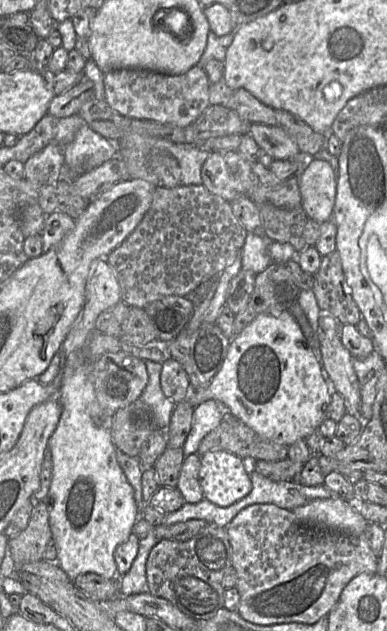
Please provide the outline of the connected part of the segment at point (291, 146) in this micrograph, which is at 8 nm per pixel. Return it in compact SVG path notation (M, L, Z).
M251 123L248 134L260 149L274 160L293 160L298 164L297 176L314 159L314 156L302 153L295 141L280 126Z

